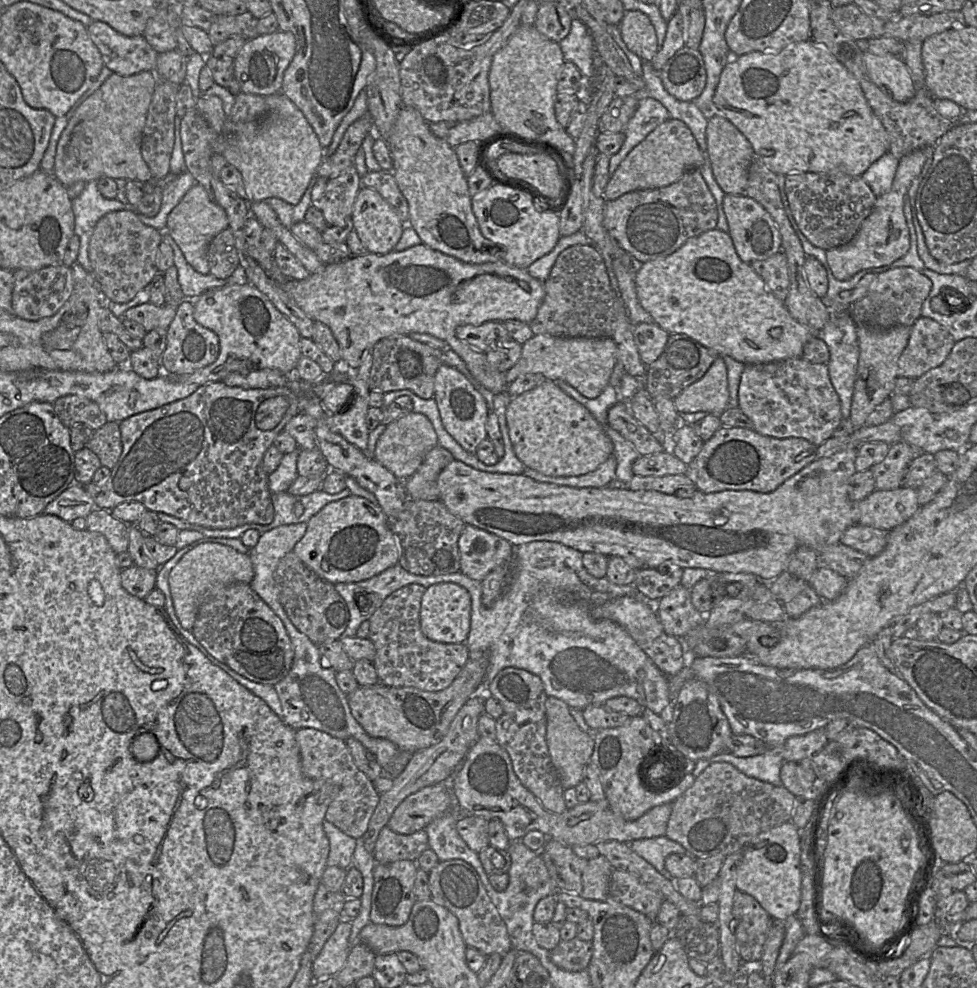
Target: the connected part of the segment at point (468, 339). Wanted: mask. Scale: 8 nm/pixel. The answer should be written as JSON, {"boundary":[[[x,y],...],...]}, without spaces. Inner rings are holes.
{"boundary":[[[490,321],[479,326],[462,325],[457,327],[456,336],[475,350],[486,352],[499,339],[510,339],[502,322]]]}

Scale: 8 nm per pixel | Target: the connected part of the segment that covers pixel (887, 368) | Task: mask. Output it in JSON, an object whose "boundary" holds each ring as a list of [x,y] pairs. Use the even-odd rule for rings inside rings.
{"boundary":[[[897,325],[887,330],[857,326],[860,354],[851,413],[849,418],[841,420],[832,437],[847,437],[855,429],[865,426],[867,417],[875,407],[892,395],[898,378],[898,360],[907,346],[910,333],[911,327],[904,325]]]}

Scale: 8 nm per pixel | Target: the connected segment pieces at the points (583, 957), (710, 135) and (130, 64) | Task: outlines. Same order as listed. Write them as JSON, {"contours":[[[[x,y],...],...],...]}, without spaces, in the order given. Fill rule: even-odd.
{"contours":[[[[575,937],[569,941],[560,941],[550,951],[551,961],[559,968],[569,972],[587,970],[593,955],[592,942]]],[[[716,112],[708,115],[706,141],[712,173],[718,186],[725,195],[742,196],[747,185],[749,168],[755,158],[749,141],[729,120]]],[[[93,21],[87,31],[102,56],[104,66],[113,73],[131,76],[155,71],[159,54],[143,35],[124,36],[101,21]]]]}

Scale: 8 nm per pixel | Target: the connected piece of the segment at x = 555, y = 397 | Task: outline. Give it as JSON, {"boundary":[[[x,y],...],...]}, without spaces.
{"boundary":[[[544,379],[541,384],[519,396],[509,398],[506,408],[509,437],[517,458],[525,467],[553,477],[581,476],[594,471],[613,453],[613,444],[592,414],[568,396],[556,381]]]}

